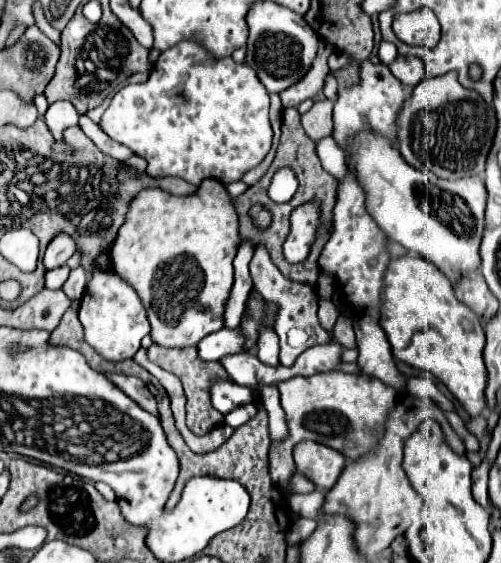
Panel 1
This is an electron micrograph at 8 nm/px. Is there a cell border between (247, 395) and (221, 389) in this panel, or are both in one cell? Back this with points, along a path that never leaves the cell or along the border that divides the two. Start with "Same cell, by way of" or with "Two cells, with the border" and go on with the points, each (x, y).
Same cell, by way of (234, 395)

